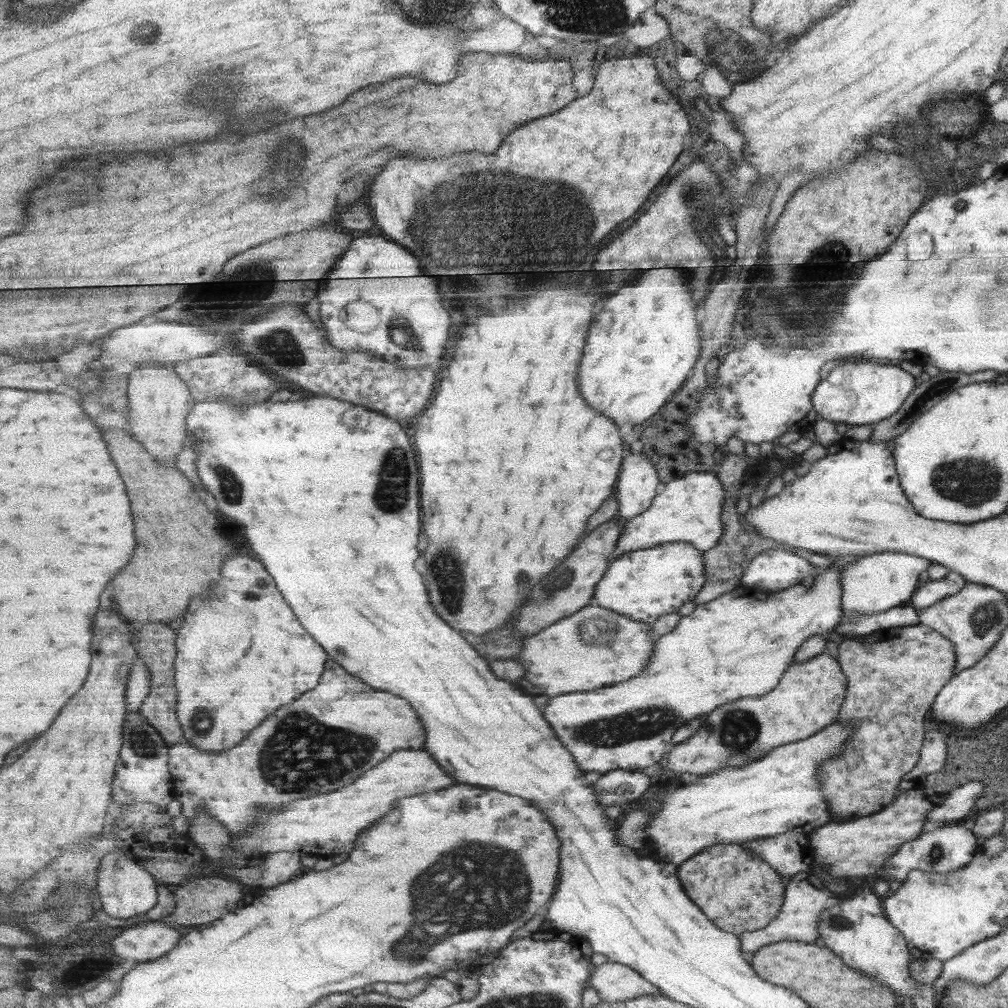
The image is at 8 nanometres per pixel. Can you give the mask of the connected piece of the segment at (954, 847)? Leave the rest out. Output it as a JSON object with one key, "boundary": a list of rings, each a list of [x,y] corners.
{"boundary":[[[957,825],[941,826],[931,831],[922,831],[913,840],[902,842],[884,862],[879,869],[879,874],[889,876],[891,880],[903,882],[911,870],[925,873],[951,873],[951,871],[957,871],[957,869],[961,869],[961,866],[968,864],[977,850],[978,839],[969,828],[961,828]]]}

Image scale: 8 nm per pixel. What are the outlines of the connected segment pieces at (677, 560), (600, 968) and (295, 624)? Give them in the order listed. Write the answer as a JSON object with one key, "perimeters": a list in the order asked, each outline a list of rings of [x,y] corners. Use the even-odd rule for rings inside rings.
{"perimeters":[[[[670,542],[654,546],[645,550],[634,550],[616,555],[609,565],[608,572],[596,588],[595,600],[599,606],[610,611],[624,614],[633,620],[652,625],[667,614],[681,610],[683,604],[697,598],[701,586],[705,582],[705,566],[702,563],[702,550],[690,542]]],[[[608,960],[597,965],[590,979],[605,1002],[626,1001],[645,995],[659,996],[662,990],[633,967]]],[[[245,554],[233,556],[225,564],[225,578],[209,594],[209,600],[205,596],[193,600],[185,624],[178,629],[176,647],[177,716],[185,732],[184,739],[209,753],[235,748],[267,716],[316,688],[330,659],[324,646],[301,626],[265,566]]]]}

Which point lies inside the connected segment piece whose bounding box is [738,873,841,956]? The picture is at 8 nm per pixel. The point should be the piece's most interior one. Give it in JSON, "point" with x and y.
{"point":[804,898]}

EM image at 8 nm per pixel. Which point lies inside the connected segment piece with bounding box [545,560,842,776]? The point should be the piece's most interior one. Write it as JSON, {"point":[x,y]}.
{"point":[706,661]}

